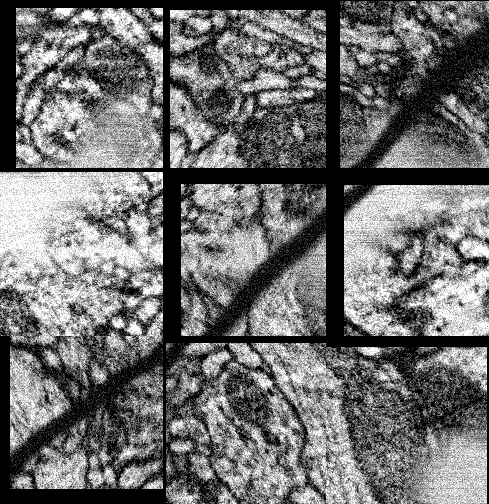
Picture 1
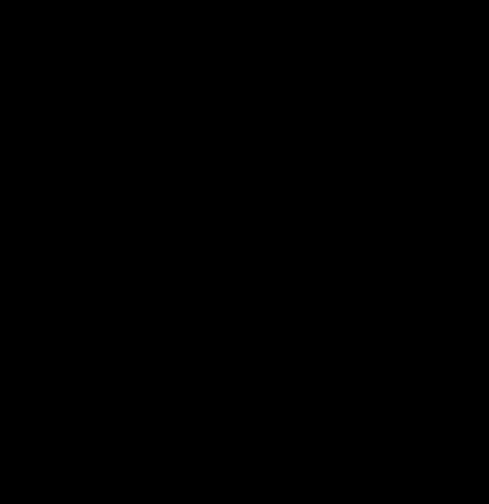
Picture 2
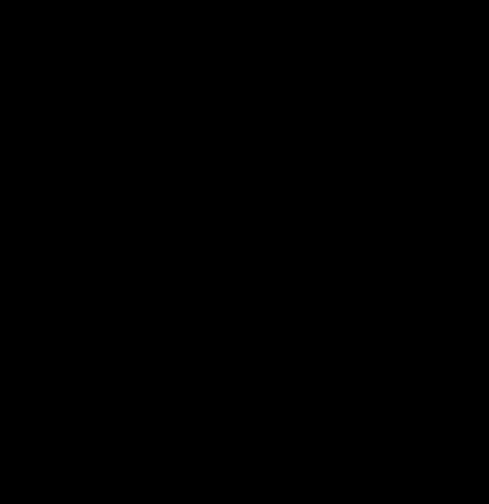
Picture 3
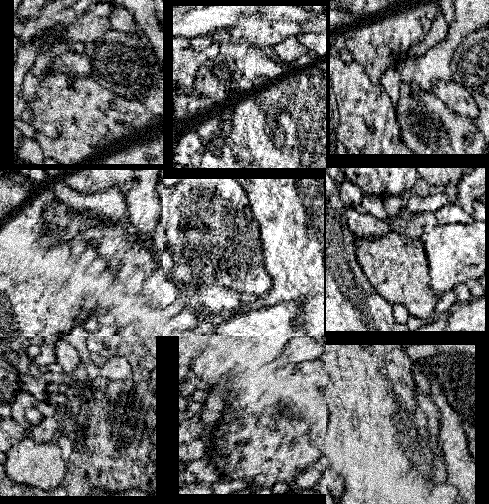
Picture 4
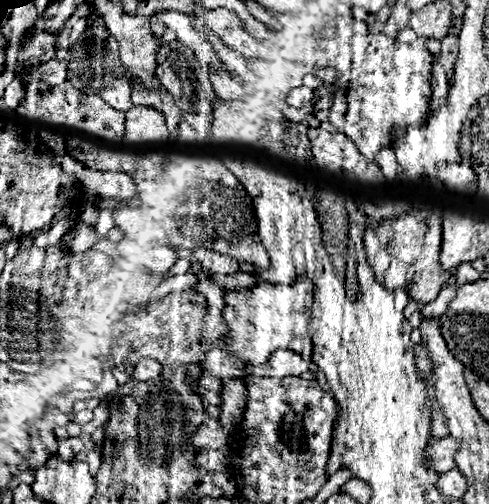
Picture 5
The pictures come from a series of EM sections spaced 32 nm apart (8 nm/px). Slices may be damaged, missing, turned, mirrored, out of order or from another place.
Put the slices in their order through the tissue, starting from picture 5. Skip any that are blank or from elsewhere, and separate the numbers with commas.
5, 4, 1

